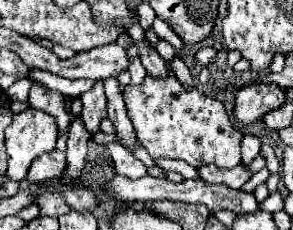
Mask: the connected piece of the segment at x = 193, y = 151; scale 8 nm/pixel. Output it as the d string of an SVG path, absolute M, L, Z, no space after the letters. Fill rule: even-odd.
M146 77L140 87L124 87L124 101L134 123L136 137L150 157L182 159L196 169L210 163L228 169L240 165L242 131L232 125L224 105L218 99L212 99L198 89L186 91L180 83L166 83L164 79Z

